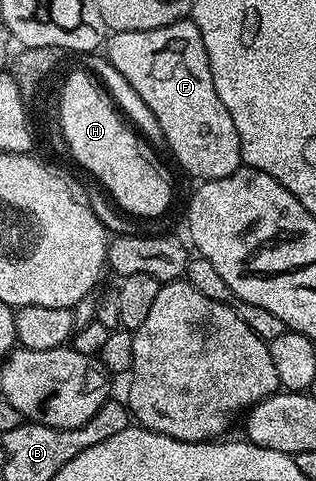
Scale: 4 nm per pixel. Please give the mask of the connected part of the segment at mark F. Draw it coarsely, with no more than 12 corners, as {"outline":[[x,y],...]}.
{"outline":[[188,18],[114,31],[103,55],[197,181],[242,166]]}

